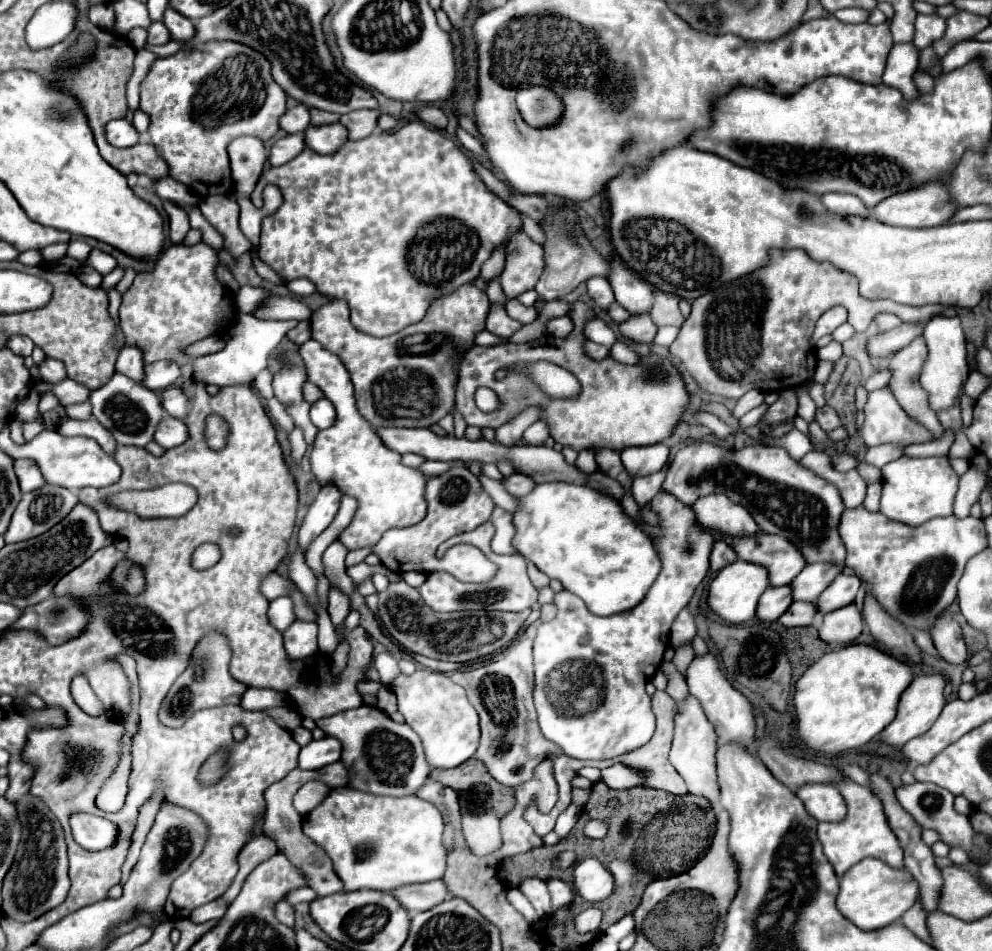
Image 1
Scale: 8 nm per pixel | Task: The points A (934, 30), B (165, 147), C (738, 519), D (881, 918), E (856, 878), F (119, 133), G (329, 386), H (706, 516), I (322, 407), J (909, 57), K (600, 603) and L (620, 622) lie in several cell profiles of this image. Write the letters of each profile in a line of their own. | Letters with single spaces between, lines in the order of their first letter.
A
B
C H
D E
F
G
I
J
K
L

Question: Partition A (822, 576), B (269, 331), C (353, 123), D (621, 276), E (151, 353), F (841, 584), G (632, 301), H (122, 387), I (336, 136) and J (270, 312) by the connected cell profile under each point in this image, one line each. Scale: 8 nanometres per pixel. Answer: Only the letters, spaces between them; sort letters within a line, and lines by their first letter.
A
B
C
D G
E
F
H
I
J

